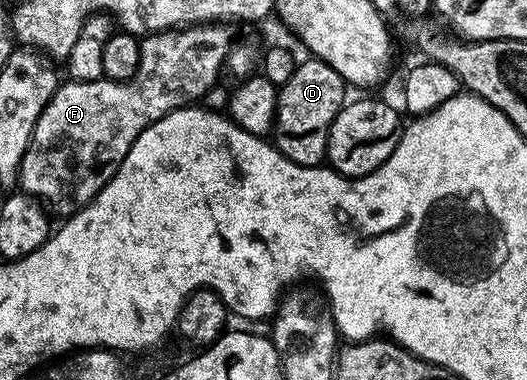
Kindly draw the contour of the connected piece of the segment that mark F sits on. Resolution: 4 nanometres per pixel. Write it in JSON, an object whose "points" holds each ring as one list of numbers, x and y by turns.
{"points":[[204,24,149,34,139,44,141,64,126,82,112,82,104,77,92,82,64,81,41,112,29,148,25,148,18,181,22,193,38,200,52,215,70,216,92,202,100,188,115,175,121,160,125,160,129,148,133,148,133,140,137,140,145,128,192,100,199,100,218,80,219,70,221,74,233,45,227,30,230,29,223,24]]}

